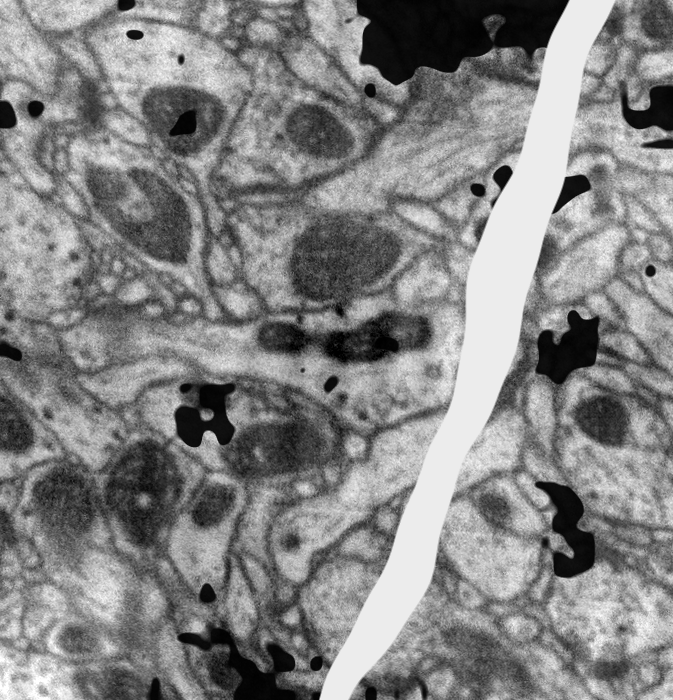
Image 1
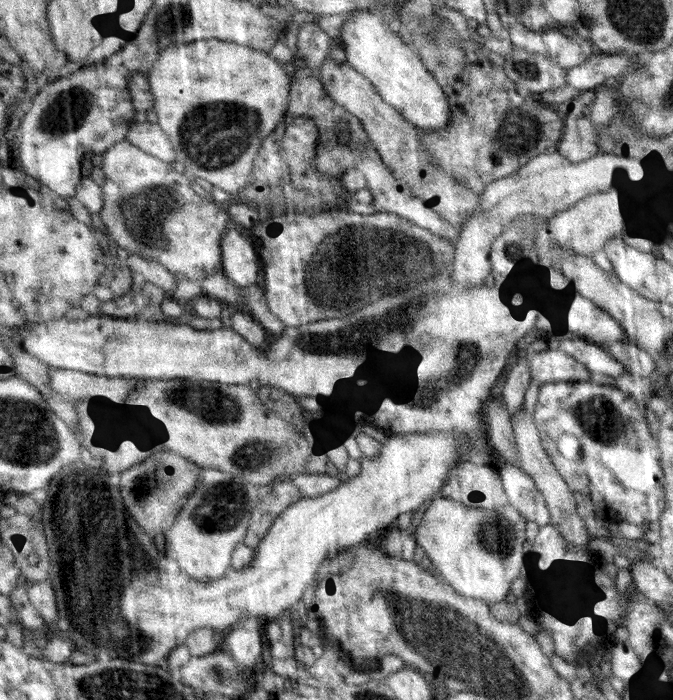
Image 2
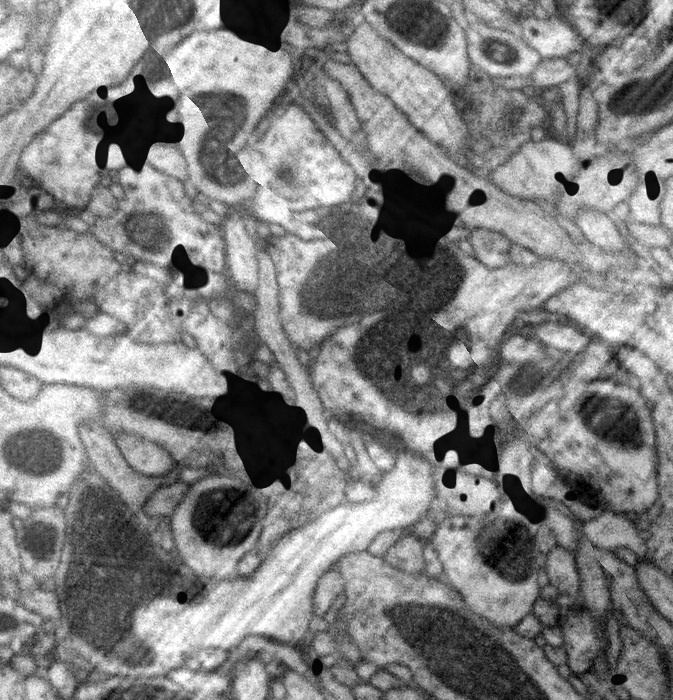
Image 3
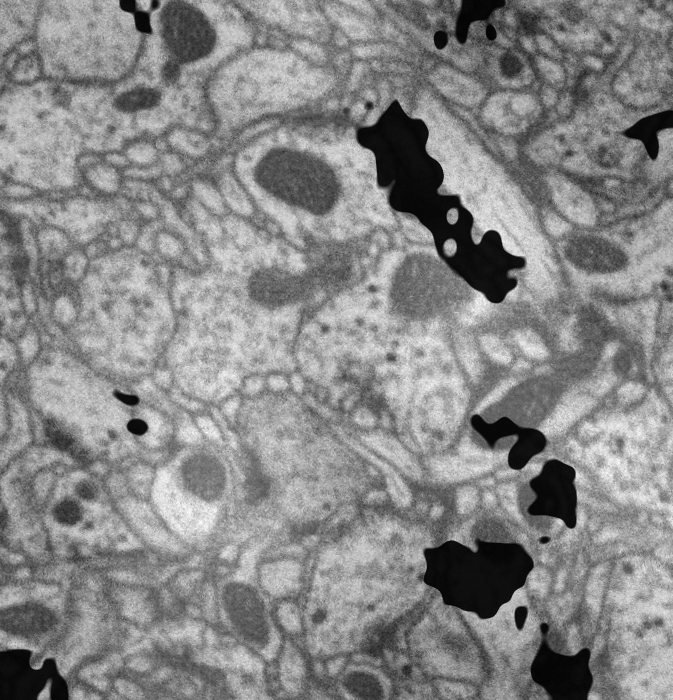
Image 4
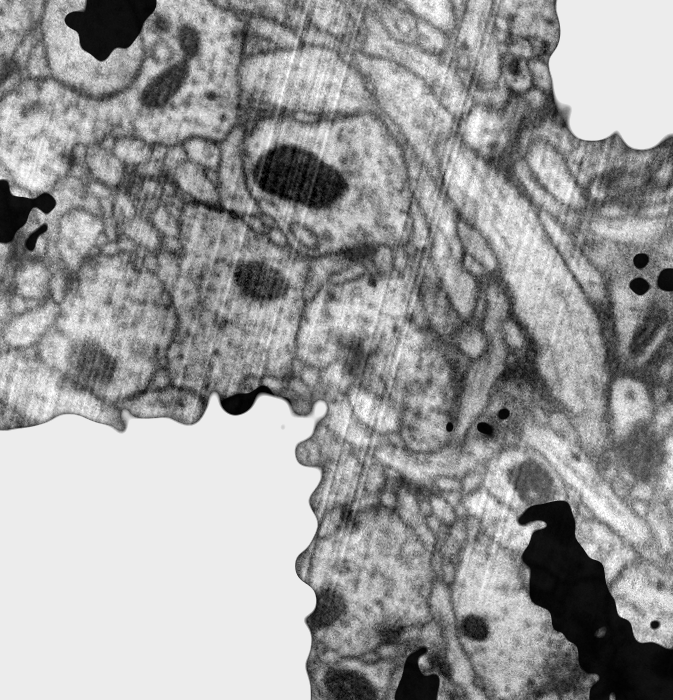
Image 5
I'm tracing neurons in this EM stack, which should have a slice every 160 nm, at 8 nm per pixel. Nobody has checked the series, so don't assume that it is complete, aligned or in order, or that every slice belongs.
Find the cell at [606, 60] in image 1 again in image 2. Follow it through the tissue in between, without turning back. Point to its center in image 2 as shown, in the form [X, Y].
[564, 51]

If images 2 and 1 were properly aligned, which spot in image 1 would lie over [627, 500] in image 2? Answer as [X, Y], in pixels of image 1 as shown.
[652, 510]

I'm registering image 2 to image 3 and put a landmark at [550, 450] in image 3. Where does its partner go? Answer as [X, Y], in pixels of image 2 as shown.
[562, 464]

